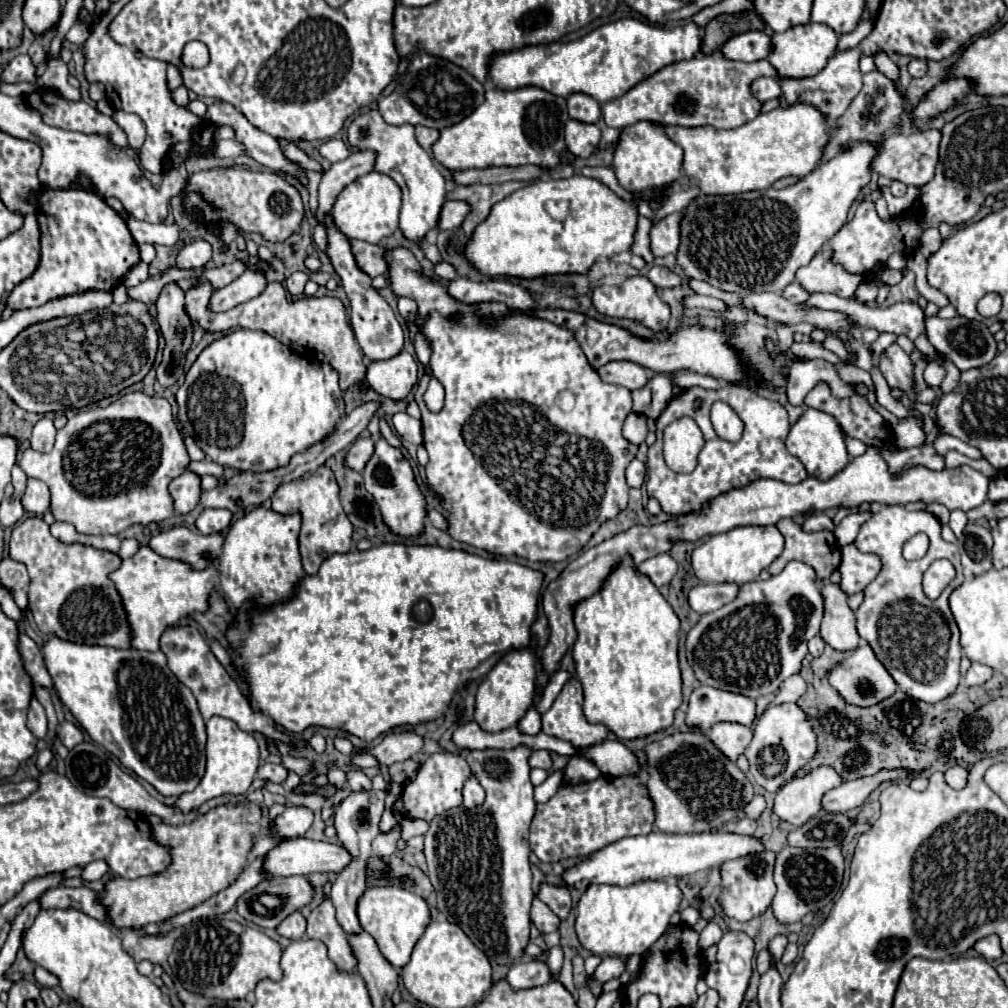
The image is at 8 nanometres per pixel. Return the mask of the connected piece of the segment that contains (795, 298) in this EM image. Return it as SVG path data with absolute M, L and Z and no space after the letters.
M790 282L782 292L780 292L782 298L794 302L794 304L800 304L800 300L806 300L808 298L808 292L804 292L804 288L800 288L800 284L796 282Z

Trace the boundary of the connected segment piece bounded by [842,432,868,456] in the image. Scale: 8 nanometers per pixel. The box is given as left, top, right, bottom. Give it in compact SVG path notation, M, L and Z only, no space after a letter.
M842 432L844 434L844 440L846 440L846 450L848 450L848 454L850 456L860 456L860 454L864 454L866 452L866 444L864 442L860 442L860 440L856 440L856 438L850 438L846 432Z

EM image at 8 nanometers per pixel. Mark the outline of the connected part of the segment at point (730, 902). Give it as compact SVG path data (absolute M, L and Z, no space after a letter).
M758 852L758 854L748 854L736 860L728 860L720 866L722 884L720 884L718 902L726 916L736 918L738 922L748 922L766 912L776 892L776 884L772 882L774 858L776 858L774 852Z

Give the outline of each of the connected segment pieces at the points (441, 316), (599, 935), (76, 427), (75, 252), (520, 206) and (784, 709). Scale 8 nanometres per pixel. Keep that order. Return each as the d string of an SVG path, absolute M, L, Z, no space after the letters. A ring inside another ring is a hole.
M386 248L382 258L388 264L388 276L390 276L390 286L396 298L412 298L418 304L418 316L422 318L422 334L424 338L430 342L432 346L432 360L430 360L430 368L432 368L432 376L440 380L440 384L446 390L446 398L444 398L444 406L440 412L430 412L424 404L424 388L428 386L428 376L424 374L422 380L418 382L416 388L416 402L422 410L422 428L424 428L424 448L428 450L430 462L426 466L426 478L430 482L430 486L442 496L442 506L446 510L450 510L450 528L448 534L464 544L470 544L474 548L482 548L488 554L500 554L500 556L518 556L518 558L526 558L532 562L562 562L568 556L576 554L588 540L590 536L598 530L598 526L610 518L616 518L628 504L628 484L624 478L624 470L626 466L634 460L638 446L628 442L622 436L622 422L624 418L630 414L632 410L632 394L628 388L624 386L616 386L616 384L606 384L596 376L596 370L588 364L584 352L580 352L580 346L574 340L574 334L562 326L556 326L548 320L540 320L540 318L532 318L526 314L502 314L494 320L494 324L486 324L480 318L476 318L476 312L510 312L506 308L506 304L500 302L478 302L478 304L464 304L456 298L452 298L446 290L446 286L436 280L436 278L428 278L422 272L420 262L416 260L416 256L408 250L408 248Z
M666 880L636 882L624 888L592 884L576 906L576 934L580 938L580 944L598 956L644 954L664 934L670 916L678 912L680 902L682 892L678 884Z
M130 392L104 408L80 410L58 430L52 452L44 454L26 448L18 464L28 478L38 478L48 484L52 492L50 510L56 520L74 524L80 534L120 534L132 524L148 526L150 522L162 522L174 516L174 500L168 484L188 470L190 456L168 400L144 392Z
M40 188L28 198L38 208L40 262L34 274L22 280L6 300L12 310L42 306L54 298L86 290L112 292L124 274L140 262L138 246L124 218L98 194L76 188Z
M582 174L558 180L546 178L494 204L490 216L474 230L464 254L486 276L538 278L568 272L586 274L596 258L614 256L632 248L636 222L636 204L618 198L596 178ZM548 200L570 200L572 210L568 218L562 222L552 220L544 210Z
M778 704L768 706L756 722L754 738L746 748L746 758L750 762L750 776L768 792L778 792L796 772L808 764L818 752L818 736L798 704Z

